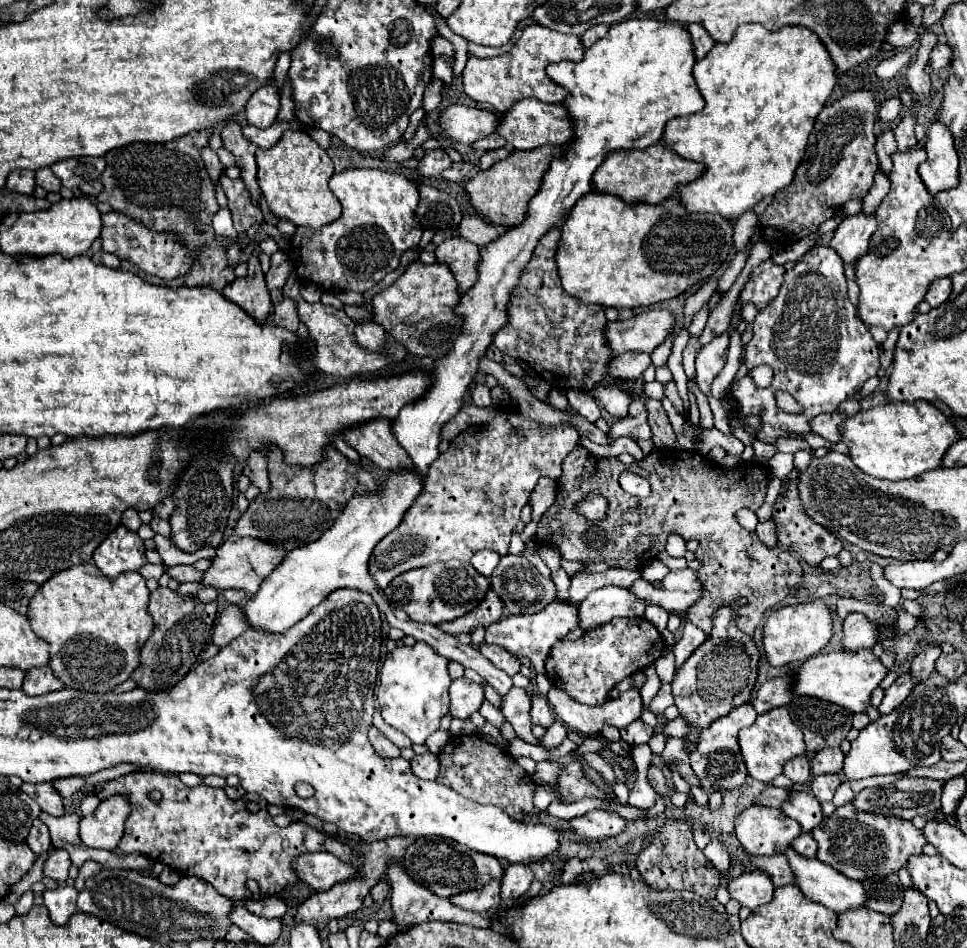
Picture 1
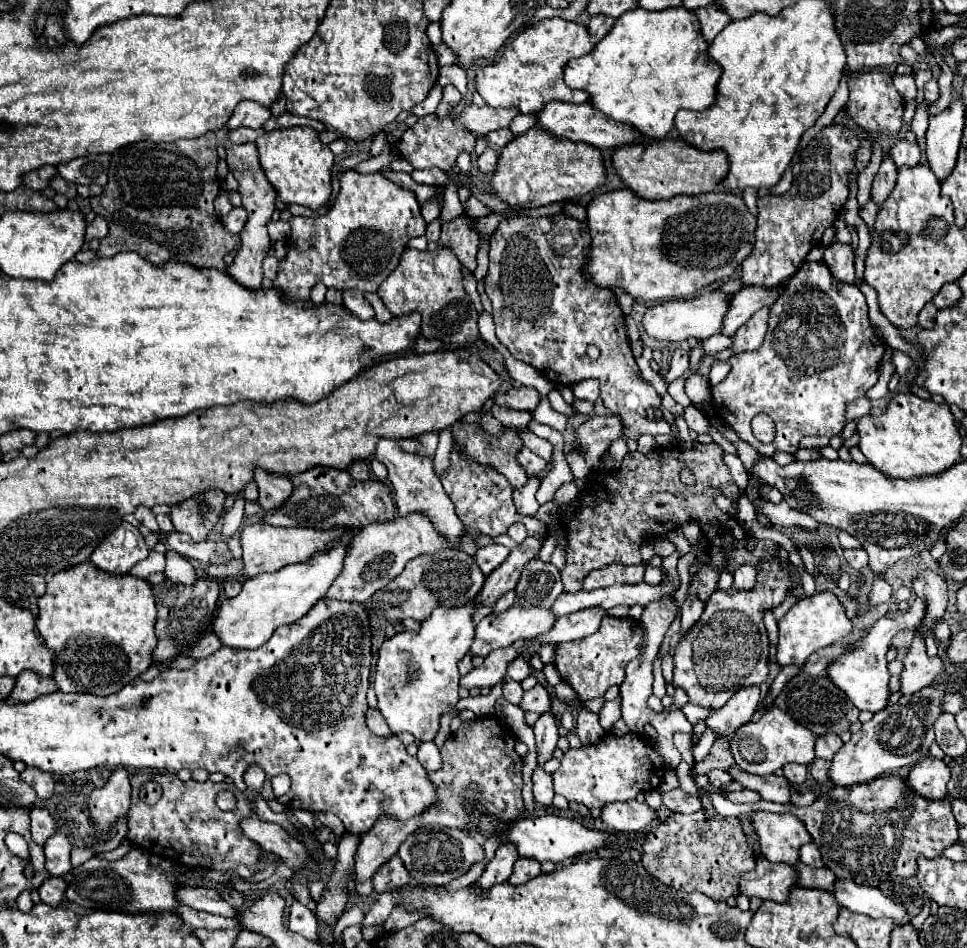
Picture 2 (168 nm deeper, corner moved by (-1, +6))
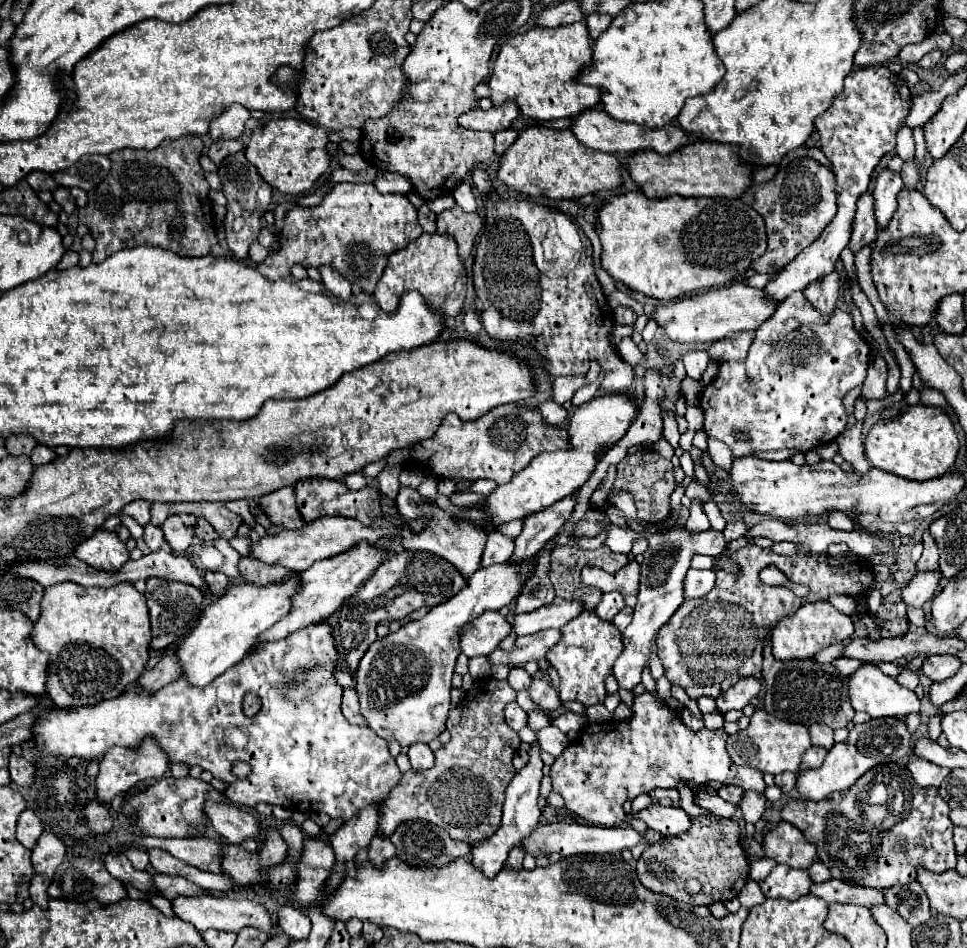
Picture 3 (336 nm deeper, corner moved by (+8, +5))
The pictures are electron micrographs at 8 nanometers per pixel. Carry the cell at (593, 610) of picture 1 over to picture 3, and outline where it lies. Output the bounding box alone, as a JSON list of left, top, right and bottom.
[488,629,560,667]

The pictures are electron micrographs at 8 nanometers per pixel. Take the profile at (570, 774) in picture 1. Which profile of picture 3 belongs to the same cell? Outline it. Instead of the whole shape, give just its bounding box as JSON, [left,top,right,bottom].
[552,693,764,827]

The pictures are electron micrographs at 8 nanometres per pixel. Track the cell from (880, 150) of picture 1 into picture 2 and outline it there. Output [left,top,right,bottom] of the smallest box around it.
[871,154,897,206]

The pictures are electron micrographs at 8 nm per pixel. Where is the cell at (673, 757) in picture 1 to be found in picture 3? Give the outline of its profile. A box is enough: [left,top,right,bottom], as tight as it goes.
[718,785,744,805]

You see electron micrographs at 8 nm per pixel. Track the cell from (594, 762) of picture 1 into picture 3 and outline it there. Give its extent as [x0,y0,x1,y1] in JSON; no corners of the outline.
[536,725,570,757]

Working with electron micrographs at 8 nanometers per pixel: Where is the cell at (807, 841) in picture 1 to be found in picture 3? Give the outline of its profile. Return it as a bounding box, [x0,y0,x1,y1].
[808,861,832,883]

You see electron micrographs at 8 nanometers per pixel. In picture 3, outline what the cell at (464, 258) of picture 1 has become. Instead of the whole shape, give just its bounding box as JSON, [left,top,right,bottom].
[438,205,482,261]

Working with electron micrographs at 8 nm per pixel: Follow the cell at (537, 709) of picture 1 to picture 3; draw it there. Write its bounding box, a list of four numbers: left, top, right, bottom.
[470,743,544,877]

